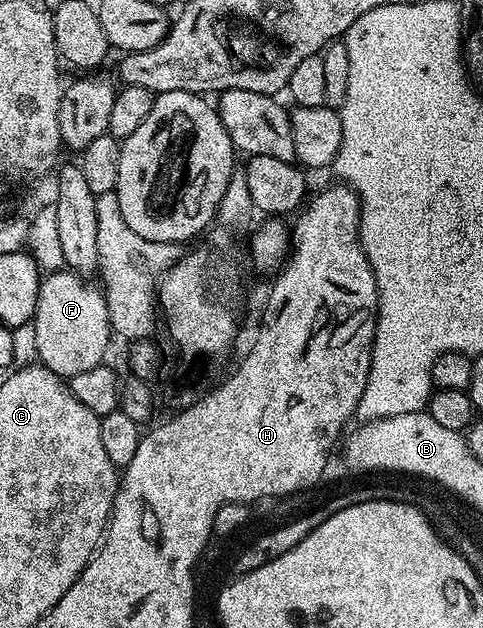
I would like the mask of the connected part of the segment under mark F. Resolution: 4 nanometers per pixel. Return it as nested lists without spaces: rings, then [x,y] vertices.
[[[69,269],[46,274],[37,291],[37,305],[31,320],[40,366],[62,377],[72,377],[102,366],[111,338],[109,303],[101,287],[92,287],[88,278]]]

